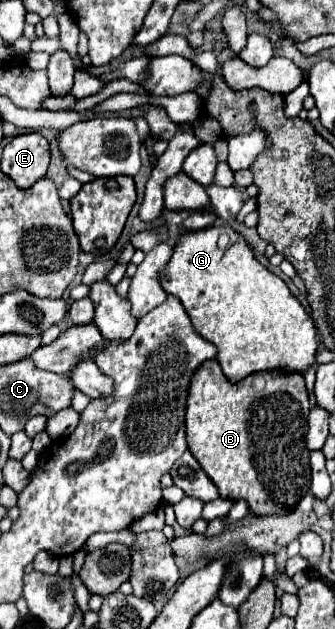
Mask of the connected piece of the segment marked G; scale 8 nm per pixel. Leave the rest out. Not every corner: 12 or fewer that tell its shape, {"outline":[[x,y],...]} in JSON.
{"outline":[[229,226],[161,270],[231,382],[315,364],[317,330]]}

